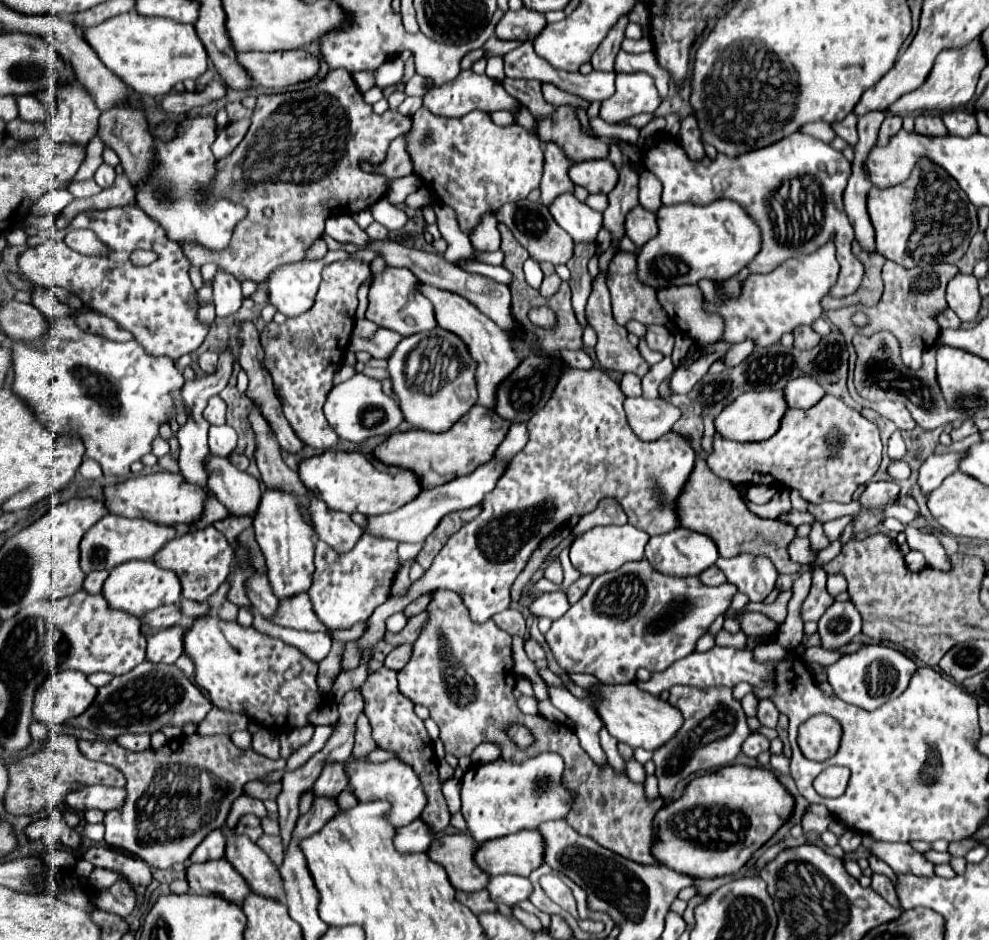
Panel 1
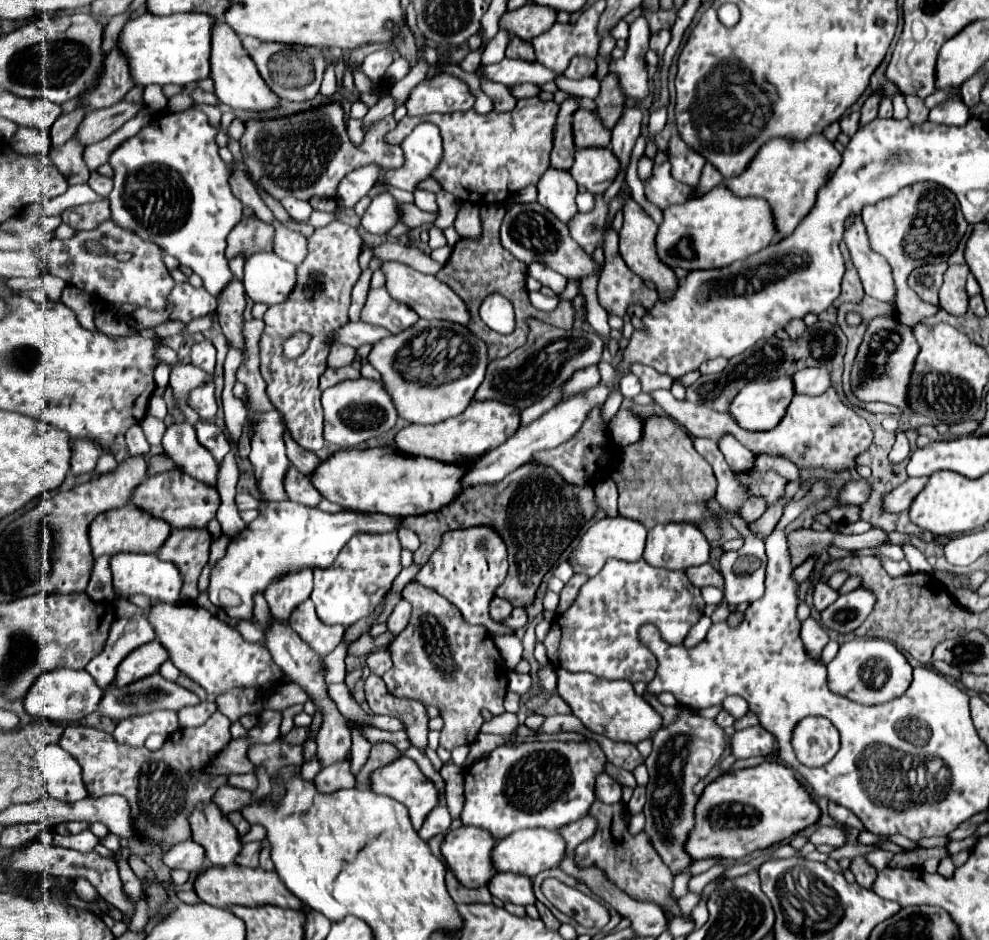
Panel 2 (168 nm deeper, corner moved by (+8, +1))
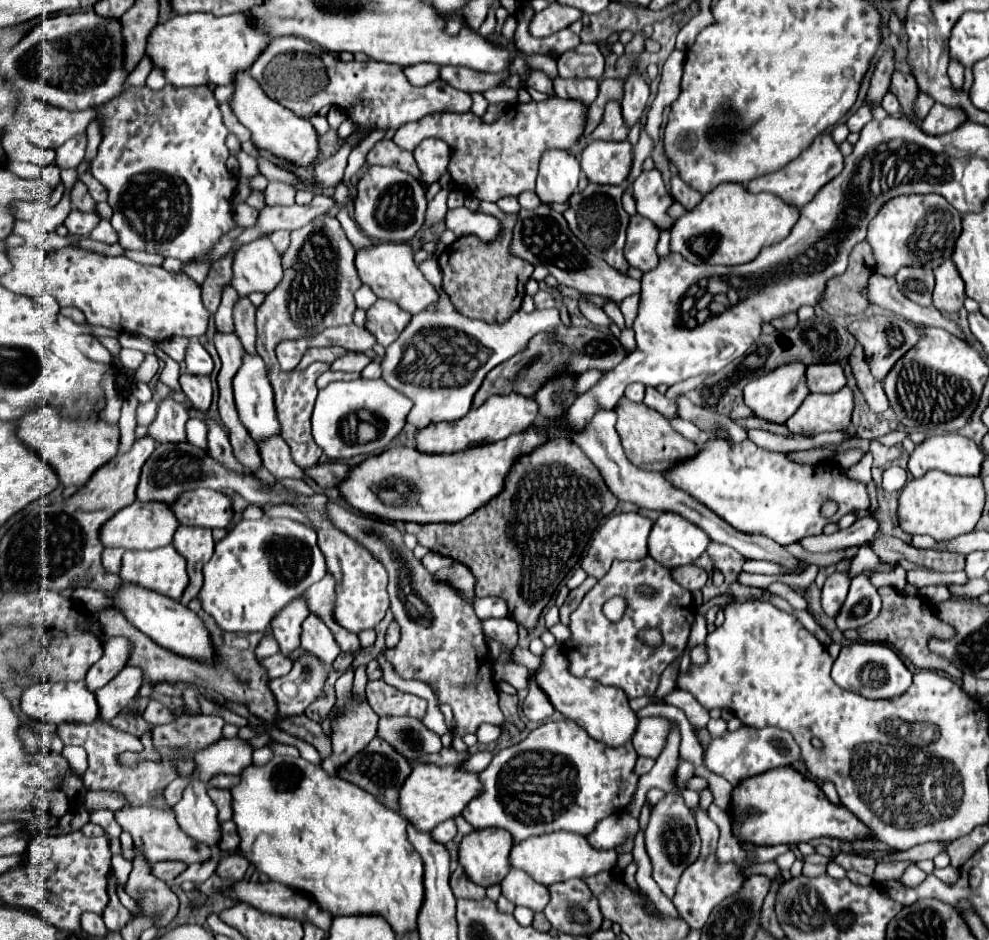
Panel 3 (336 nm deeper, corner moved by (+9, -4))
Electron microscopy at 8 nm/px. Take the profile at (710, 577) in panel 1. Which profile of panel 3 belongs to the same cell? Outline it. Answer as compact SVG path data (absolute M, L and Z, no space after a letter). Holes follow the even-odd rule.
M697 565L675 567L675 569L671 569L671 575L687 591L697 591L697 589L701 589L707 583L707 573L703 569L699 569Z

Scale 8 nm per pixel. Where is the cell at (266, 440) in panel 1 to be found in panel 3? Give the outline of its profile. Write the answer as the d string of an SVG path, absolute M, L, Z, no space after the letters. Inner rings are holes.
M239 297L239 301L233 307L233 323L235 333L241 339L245 351L255 353L255 305L249 301L249 297Z

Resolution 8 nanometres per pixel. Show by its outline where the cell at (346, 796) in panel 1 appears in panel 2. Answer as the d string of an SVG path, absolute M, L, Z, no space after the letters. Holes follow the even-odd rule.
M352 730L352 750L350 750L350 772L354 776L358 776L360 768L364 766L364 762L368 760L368 752L370 752L370 742L356 730Z

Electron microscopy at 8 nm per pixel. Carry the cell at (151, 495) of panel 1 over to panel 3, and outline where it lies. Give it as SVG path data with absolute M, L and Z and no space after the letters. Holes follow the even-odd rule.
M213 489L187 491L171 509L185 525L199 525L211 529L229 527L235 517L231 497Z

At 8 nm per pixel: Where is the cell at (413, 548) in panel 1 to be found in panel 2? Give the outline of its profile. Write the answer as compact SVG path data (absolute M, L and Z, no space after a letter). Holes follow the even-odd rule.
M400 529L398 531L398 539L402 549L408 549L412 552L417 550L420 545L418 536L410 529Z

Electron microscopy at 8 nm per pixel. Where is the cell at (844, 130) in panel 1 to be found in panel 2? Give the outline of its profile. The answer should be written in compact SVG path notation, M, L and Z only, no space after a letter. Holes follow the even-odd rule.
M850 112L850 114L846 114L846 116L840 120L840 128L842 128L842 132L848 134L848 136L852 136L852 134L860 128L858 118L860 118L860 112Z

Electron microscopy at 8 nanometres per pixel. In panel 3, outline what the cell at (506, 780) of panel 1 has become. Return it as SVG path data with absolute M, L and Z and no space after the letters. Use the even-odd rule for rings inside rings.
M563 719L559 723L559 733L557 733L557 721L547 721L537 729L533 729L521 743L505 747L493 757L489 767L481 771L481 781L485 783L485 795L473 799L473 803L465 807L463 817L475 829L487 829L487 827L507 829L517 843L533 835L545 835L553 831L573 831L579 835L589 835L593 833L595 825L601 819L623 811L631 803L639 781L639 777L633 771L635 761L637 761L637 753L631 741L621 747L611 747L607 743L595 741L593 737L587 735L583 727L579 727L569 719Z

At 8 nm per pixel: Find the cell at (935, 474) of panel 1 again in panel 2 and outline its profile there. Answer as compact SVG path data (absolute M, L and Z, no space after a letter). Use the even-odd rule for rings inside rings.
M920 476L920 478L908 478L902 486L898 486L896 490L892 490L890 494L882 496L884 508L888 512L902 512L908 510L916 498L918 492L922 492L922 488L926 486L928 476Z

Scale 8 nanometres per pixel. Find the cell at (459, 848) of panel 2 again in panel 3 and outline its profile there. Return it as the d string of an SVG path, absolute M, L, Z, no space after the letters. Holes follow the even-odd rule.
M483 829L463 837L459 845L459 861L469 879L481 887L501 883L511 871L509 853L515 841L505 829Z

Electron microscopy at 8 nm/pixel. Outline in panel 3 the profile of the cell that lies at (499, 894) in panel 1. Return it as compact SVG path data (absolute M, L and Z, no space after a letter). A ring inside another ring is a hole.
M511 869L501 887L507 899L511 899L515 905L529 907L531 911L543 911L551 899L549 889L521 869Z

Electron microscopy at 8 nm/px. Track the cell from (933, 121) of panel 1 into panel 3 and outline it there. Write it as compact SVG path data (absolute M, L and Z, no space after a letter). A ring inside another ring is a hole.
M895 69L893 75L891 75L889 91L893 91L899 97L899 103L905 109L905 113L913 111L911 107L913 107L913 101L917 99L917 81L915 81L913 75Z

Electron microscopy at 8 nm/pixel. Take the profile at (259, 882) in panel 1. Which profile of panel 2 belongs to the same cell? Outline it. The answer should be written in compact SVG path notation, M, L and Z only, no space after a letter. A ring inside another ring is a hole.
M214 802L208 806L196 806L190 816L190 826L192 838L204 846L206 858L214 866L236 864L236 856L242 852L240 834L226 820L226 816L222 816Z

